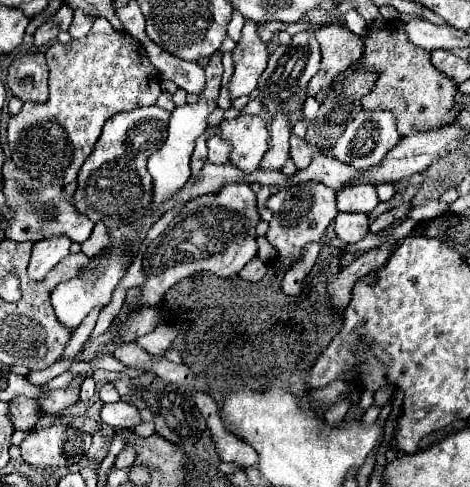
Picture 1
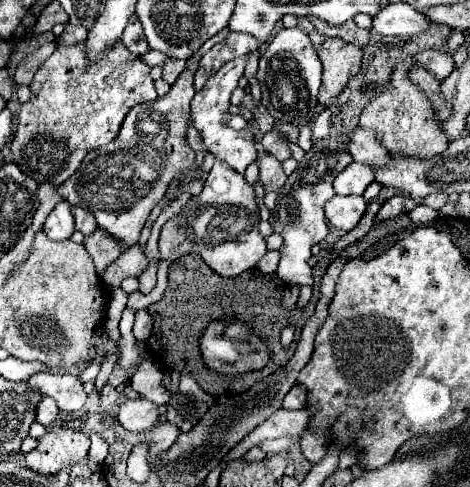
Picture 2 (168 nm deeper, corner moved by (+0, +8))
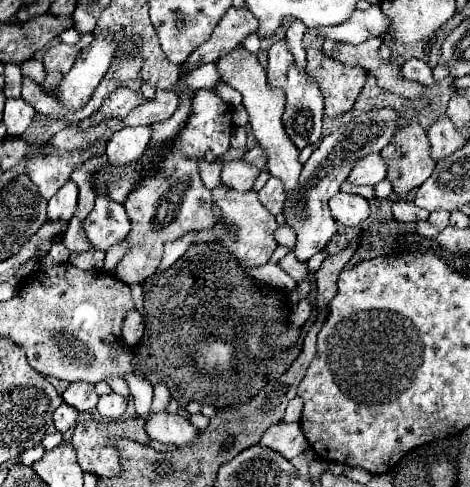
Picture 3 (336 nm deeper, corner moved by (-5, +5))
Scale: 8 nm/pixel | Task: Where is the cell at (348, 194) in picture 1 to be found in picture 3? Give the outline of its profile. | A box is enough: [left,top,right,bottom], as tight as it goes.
[348,153,386,185]

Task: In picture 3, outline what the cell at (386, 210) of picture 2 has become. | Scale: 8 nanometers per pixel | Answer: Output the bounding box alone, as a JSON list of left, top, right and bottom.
[392,201,428,221]

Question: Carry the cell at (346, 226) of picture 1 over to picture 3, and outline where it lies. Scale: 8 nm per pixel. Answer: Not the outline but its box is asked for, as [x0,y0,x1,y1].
[330,191,370,227]

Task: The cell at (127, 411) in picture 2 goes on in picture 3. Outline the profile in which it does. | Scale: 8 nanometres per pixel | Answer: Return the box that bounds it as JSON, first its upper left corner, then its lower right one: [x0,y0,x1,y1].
[146,411,200,447]

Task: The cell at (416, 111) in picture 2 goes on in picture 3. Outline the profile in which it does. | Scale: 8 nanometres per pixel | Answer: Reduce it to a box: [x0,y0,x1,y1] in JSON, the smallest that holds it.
[382,121,434,195]

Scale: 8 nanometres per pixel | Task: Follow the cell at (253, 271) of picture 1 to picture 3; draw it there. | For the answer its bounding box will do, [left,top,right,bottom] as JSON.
[278,251,310,283]

